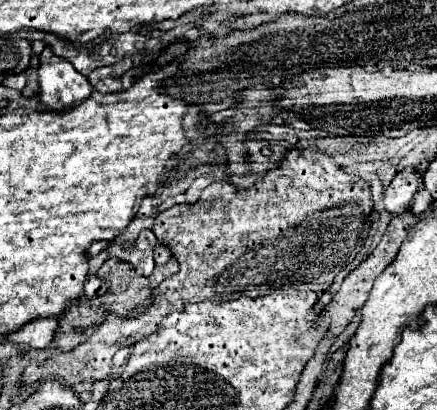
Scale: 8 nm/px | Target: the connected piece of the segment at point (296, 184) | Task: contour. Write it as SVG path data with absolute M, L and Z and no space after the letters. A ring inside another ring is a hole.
M286 150L280 164L260 174L250 188L240 188L230 182L213 182L203 190L196 204L178 204L158 212L158 216L154 218L152 232L164 246L172 250L172 254L180 262L180 270L152 292L152 304L148 308L142 308L138 316L130 318L118 318L116 314L108 314L106 320L94 328L92 336L86 342L78 344L74 350L42 364L32 360L20 376L20 384L30 386L40 380L58 380L66 386L74 386L78 382L102 380L110 376L112 356L118 348L132 346L142 338L154 334L164 316L168 316L170 312L182 312L188 302L222 302L236 300L238 296L256 298L260 294L268 294L272 288L278 288L282 284L330 282L364 248L370 232L370 212L372 196L368 182L360 176L346 174L344 168L334 162L334 158L314 150Z

